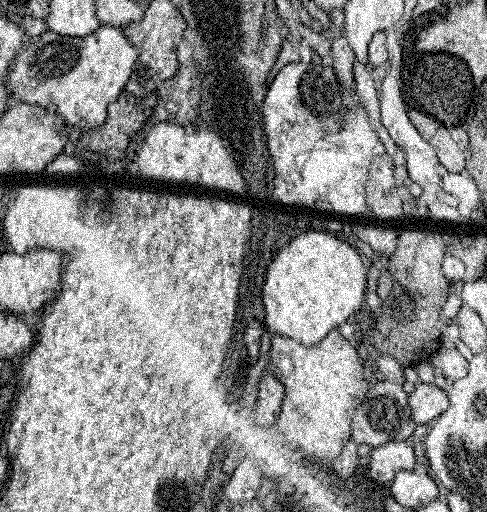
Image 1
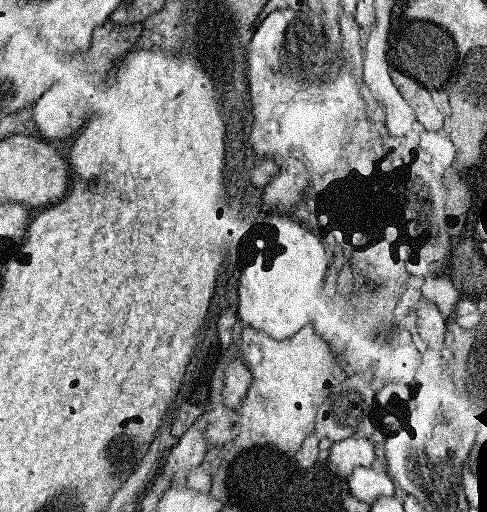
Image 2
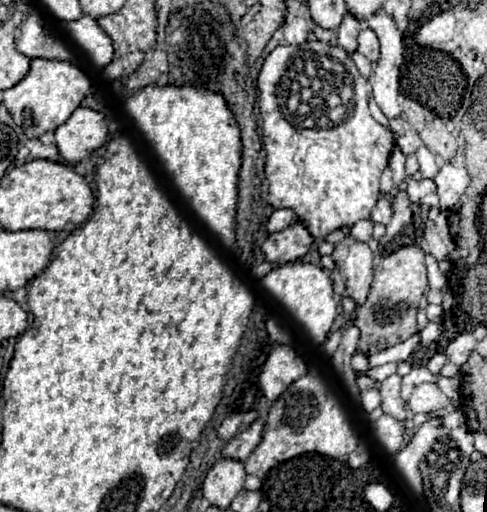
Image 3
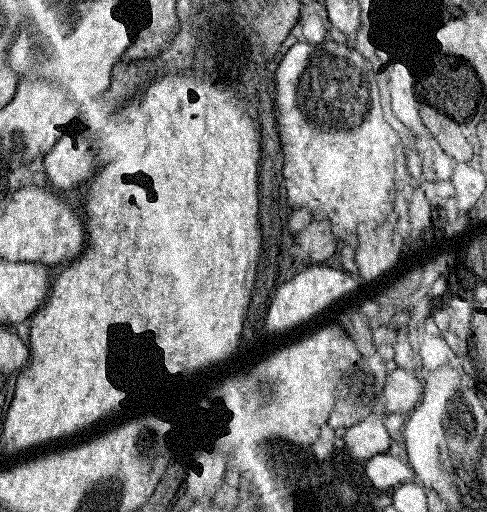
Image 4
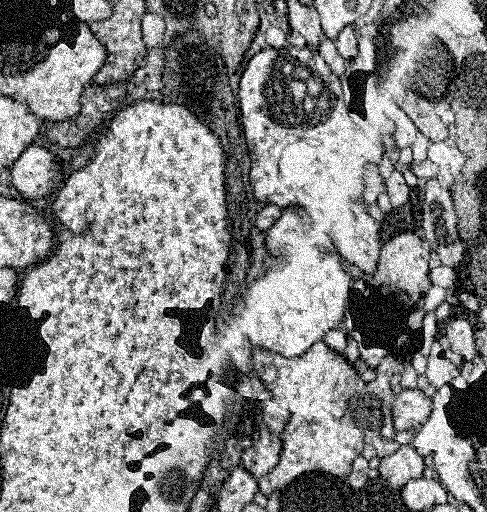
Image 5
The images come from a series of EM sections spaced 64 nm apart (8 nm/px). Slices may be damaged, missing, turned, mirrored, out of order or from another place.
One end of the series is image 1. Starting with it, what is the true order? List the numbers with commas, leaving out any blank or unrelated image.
1, 2, 5, 4, 3

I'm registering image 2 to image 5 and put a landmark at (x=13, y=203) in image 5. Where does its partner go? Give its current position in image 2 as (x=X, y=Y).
(x=30, y=143)

